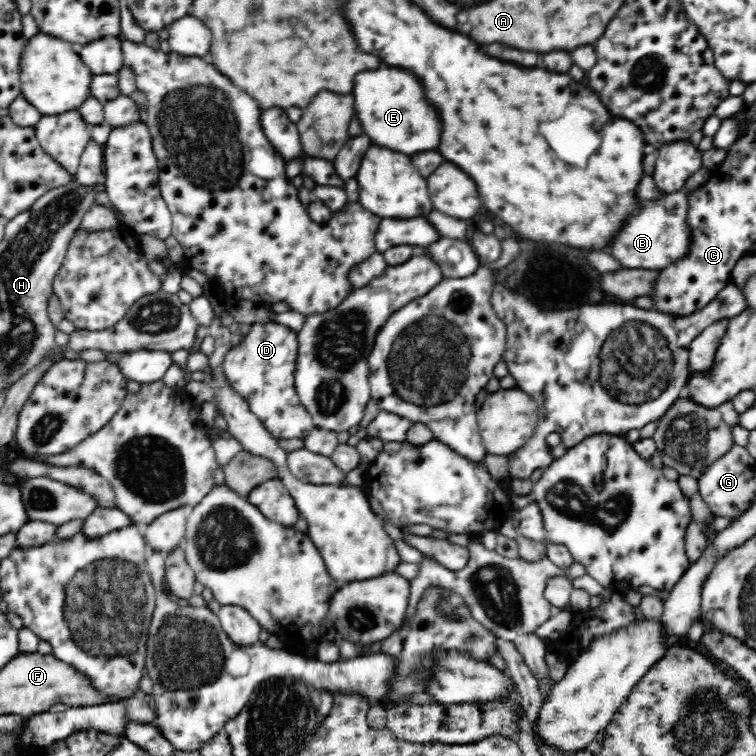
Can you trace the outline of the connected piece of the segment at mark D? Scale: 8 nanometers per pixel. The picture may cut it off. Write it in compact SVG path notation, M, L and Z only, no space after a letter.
M274 322L253 324L233 341L223 358L223 373L231 387L243 396L250 410L275 439L304 440L315 427L311 414L299 401L295 364L299 340L289 326Z

